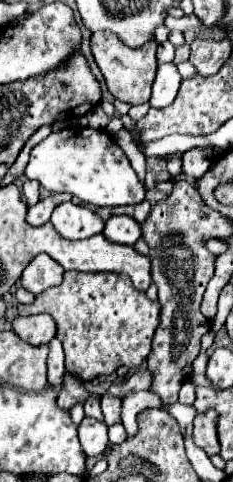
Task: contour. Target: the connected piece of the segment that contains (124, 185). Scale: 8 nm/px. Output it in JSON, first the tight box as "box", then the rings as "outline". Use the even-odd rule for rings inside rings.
{"box":[25,128,147,208],"outline":[[[65,128],[61,132],[51,132],[31,150],[25,176],[37,180],[49,192],[69,192],[91,206],[113,208],[121,204],[139,204],[147,192],[145,184],[131,168],[129,158],[115,144],[115,138],[93,128]]]}

